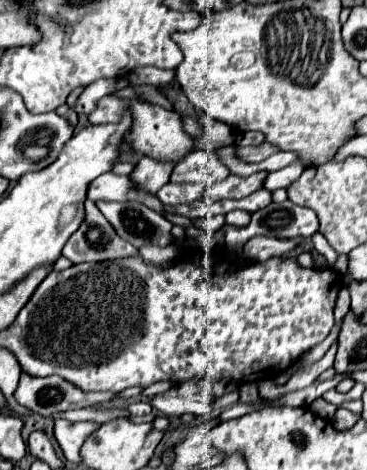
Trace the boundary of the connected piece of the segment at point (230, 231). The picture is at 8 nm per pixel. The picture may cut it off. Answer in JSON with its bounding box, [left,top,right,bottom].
[225,201,319,247]

